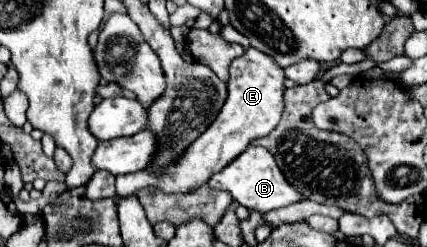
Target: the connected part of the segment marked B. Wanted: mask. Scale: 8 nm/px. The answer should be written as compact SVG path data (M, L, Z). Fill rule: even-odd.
M249 145L233 163L229 163L223 171L219 171L217 175L213 175L209 179L209 187L215 187L215 189L223 189L223 191L229 191L231 197L247 207L249 211L257 211L257 213L267 213L267 211L273 211L277 207L287 207L291 203L297 203L297 201L303 201L305 197L295 191L285 175L279 171L277 163L275 163L275 157L265 149L265 147L253 147Z

